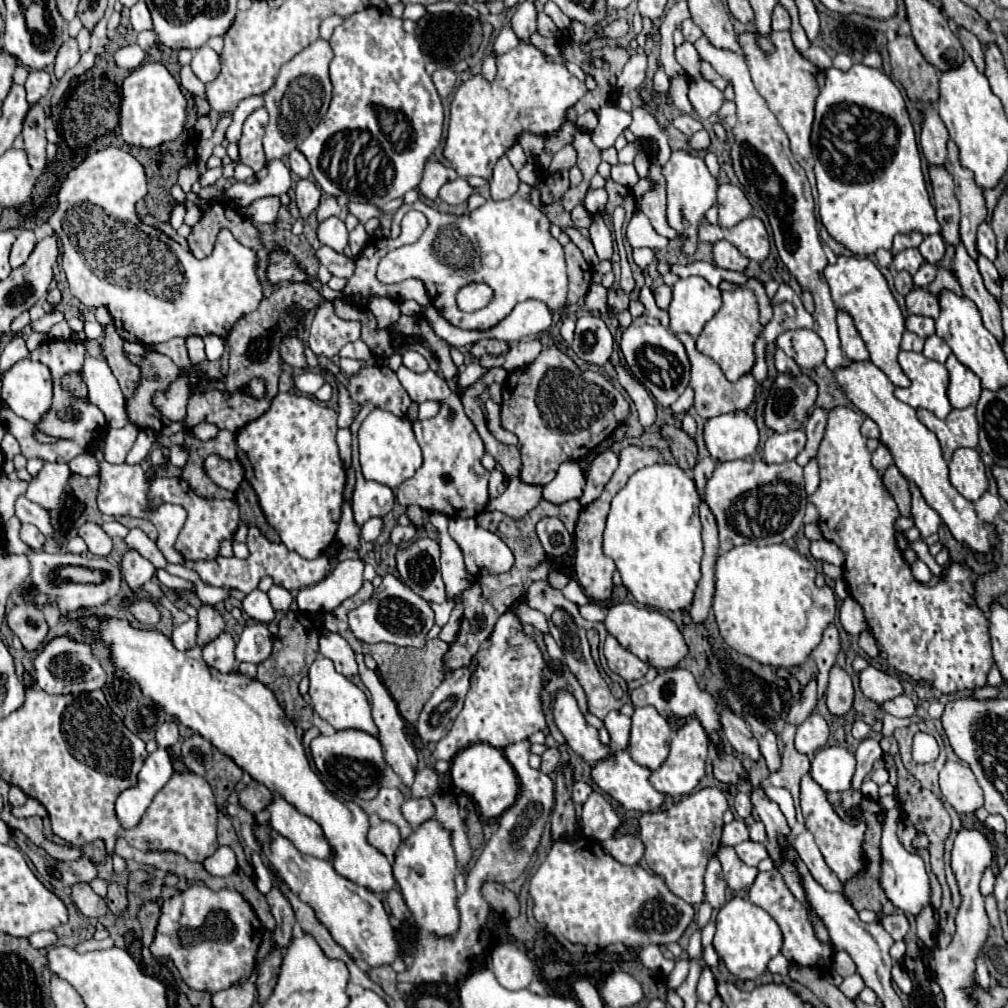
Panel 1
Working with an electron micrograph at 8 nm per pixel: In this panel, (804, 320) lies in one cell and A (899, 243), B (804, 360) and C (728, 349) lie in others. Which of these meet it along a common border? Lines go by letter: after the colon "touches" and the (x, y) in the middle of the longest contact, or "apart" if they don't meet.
A: apart
B: touches (794, 329)
C: touches (754, 350)

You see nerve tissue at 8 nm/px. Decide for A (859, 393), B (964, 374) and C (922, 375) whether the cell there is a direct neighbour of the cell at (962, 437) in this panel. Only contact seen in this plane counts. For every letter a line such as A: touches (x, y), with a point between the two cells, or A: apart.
A: touches (932, 433)
B: touches (963, 407)
C: touches (934, 413)

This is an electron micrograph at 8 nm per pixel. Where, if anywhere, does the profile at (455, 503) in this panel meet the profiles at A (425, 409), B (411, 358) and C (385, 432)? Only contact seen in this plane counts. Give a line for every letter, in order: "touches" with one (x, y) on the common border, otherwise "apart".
A: touches (433, 415)
B: touches (414, 370)
C: touches (421, 455)

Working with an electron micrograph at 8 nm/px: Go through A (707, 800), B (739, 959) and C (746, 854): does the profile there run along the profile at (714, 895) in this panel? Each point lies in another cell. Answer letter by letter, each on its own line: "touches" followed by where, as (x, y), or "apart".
A: touches (704, 874)
B: touches (724, 904)
C: apart

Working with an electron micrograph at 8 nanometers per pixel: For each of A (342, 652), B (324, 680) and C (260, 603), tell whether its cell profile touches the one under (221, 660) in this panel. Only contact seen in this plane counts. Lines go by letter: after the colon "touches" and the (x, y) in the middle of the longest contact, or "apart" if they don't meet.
A: apart
B: apart
C: apart

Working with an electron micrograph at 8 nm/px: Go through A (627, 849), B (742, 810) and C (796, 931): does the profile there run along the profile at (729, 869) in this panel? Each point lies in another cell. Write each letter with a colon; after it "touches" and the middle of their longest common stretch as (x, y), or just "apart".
A: apart
B: apart
C: touches (753, 881)

